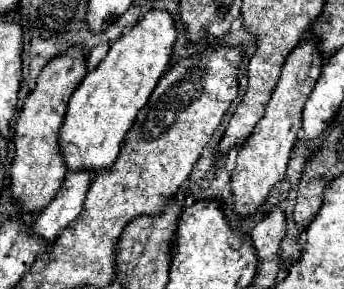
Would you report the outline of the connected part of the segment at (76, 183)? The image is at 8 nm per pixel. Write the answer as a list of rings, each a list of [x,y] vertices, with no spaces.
[[[87,170],[67,172],[57,196],[45,210],[37,214],[33,222],[33,232],[45,238],[47,242],[53,242],[55,236],[81,214],[89,186],[91,186],[91,172]]]

